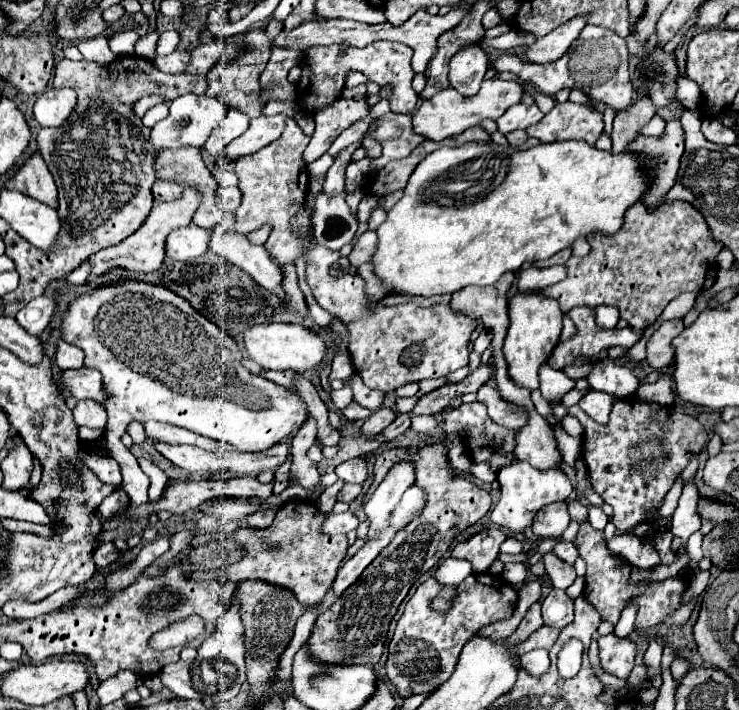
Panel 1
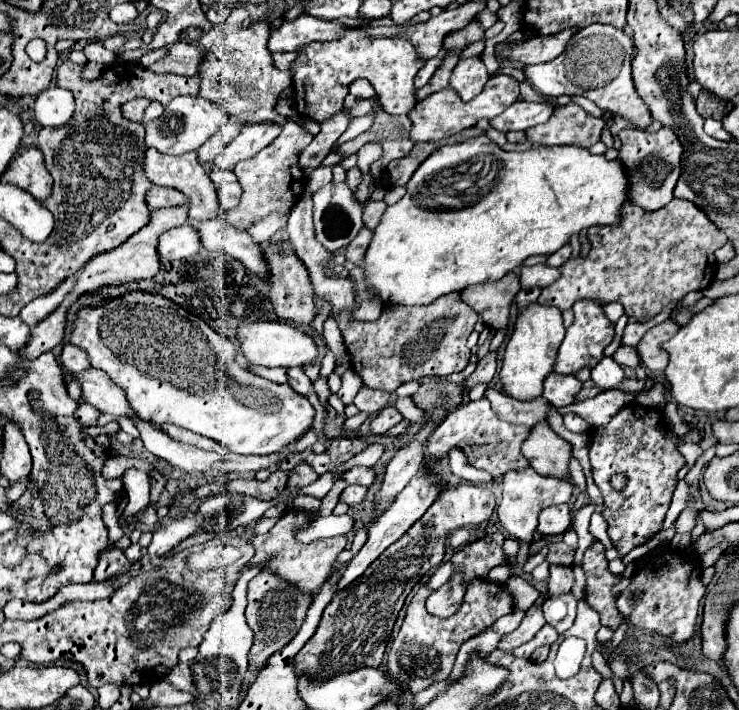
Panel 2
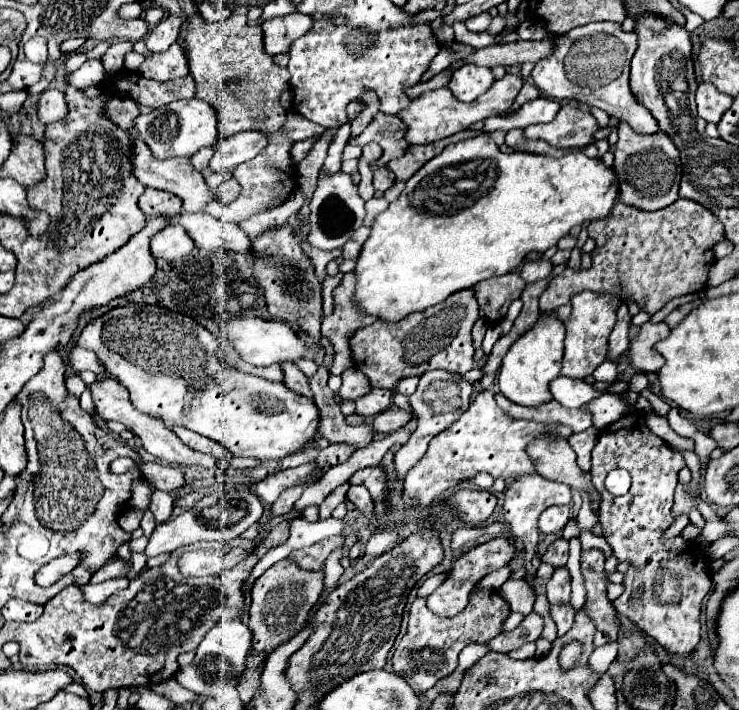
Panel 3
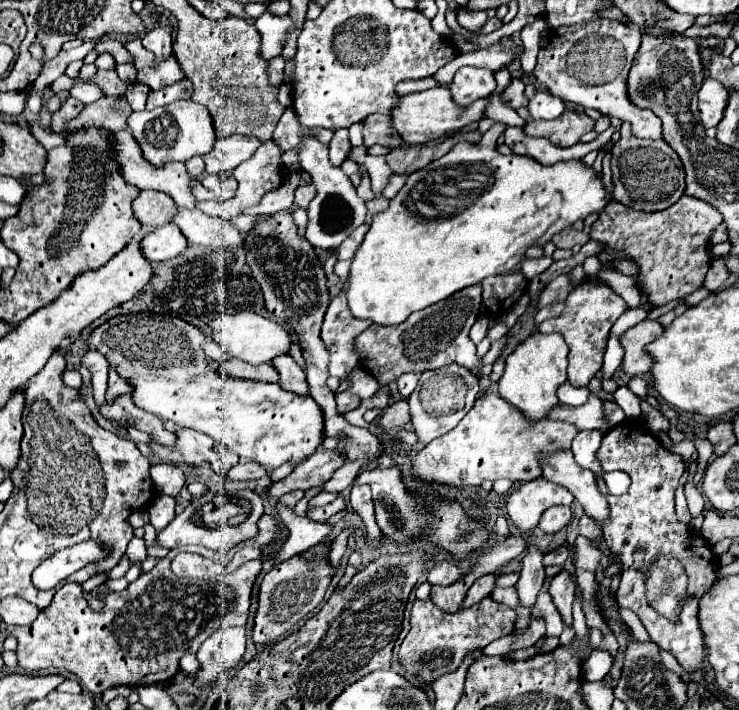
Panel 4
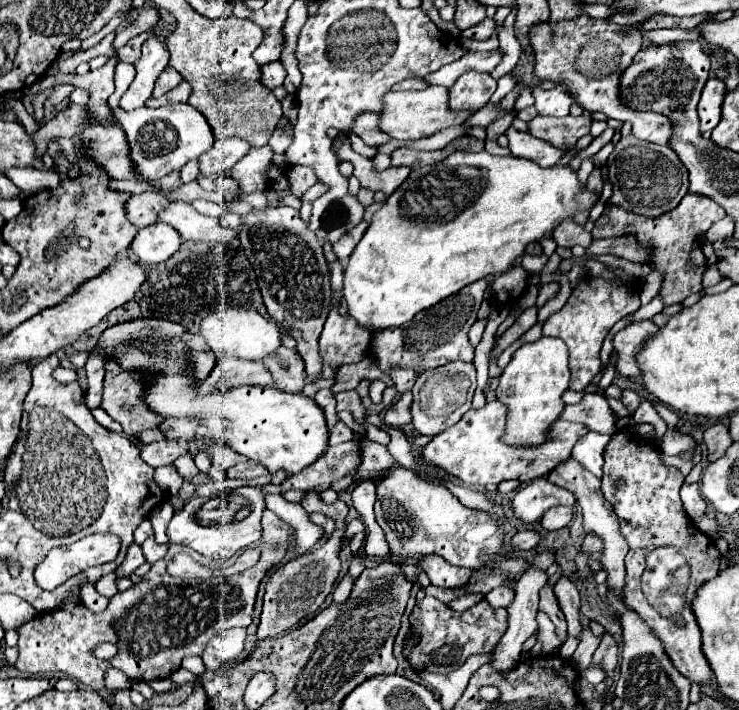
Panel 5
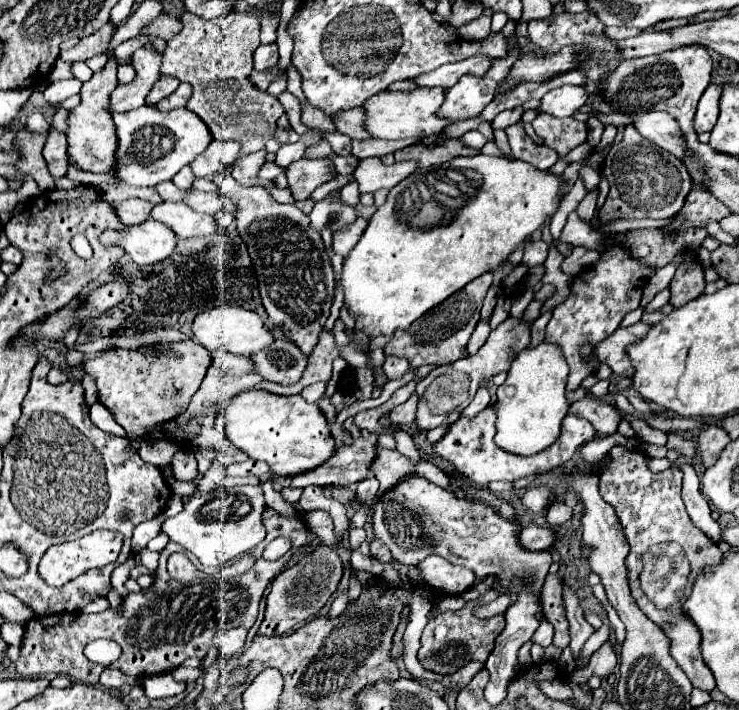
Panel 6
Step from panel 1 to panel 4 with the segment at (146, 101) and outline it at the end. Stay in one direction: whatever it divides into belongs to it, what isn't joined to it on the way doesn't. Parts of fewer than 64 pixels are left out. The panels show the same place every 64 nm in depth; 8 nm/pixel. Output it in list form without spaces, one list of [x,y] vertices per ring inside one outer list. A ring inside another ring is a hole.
[[[102,96],[100,100],[88,104],[78,118],[66,124],[68,130],[82,130],[90,126],[102,126],[110,132],[128,128],[126,118],[132,108],[126,104],[126,96]]]

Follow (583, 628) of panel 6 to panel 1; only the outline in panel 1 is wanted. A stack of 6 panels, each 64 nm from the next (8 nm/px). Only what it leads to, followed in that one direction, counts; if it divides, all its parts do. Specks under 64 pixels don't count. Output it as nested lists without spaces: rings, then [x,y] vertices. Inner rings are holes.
[[[548,552],[542,556],[542,562],[546,566],[546,574],[550,576],[552,588],[568,588],[574,580],[576,580],[576,572],[570,564],[566,564],[564,560],[556,558],[554,552]]]

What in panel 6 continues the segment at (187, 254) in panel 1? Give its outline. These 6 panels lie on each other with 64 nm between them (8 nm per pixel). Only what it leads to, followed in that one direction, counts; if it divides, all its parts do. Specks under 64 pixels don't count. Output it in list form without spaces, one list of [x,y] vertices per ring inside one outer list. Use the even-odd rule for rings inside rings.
[[[146,220],[144,224],[130,226],[130,230],[124,232],[108,230],[100,236],[100,242],[122,246],[136,264],[146,266],[166,260],[174,252],[178,238],[168,226],[156,220]]]

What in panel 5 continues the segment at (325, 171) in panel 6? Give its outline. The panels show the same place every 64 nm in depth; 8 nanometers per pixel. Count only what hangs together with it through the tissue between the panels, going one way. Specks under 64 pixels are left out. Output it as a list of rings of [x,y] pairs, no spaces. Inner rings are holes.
[[[292,166],[288,172],[288,182],[292,184],[292,192],[300,198],[312,184],[316,184],[316,176],[314,176],[312,168]]]

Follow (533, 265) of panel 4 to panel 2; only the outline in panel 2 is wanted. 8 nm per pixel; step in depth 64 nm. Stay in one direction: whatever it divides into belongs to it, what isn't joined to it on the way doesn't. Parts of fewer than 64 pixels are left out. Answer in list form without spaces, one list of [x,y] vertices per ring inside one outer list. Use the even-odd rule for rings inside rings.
[[[546,264],[522,266],[520,268],[520,286],[522,288],[546,288],[562,276],[560,268],[552,268]]]

